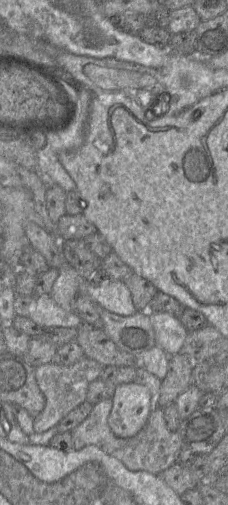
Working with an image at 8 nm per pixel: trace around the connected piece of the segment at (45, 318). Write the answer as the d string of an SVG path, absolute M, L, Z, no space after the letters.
M40 295L33 299L29 318L42 328L78 328L82 323L76 313L61 308L50 295Z

